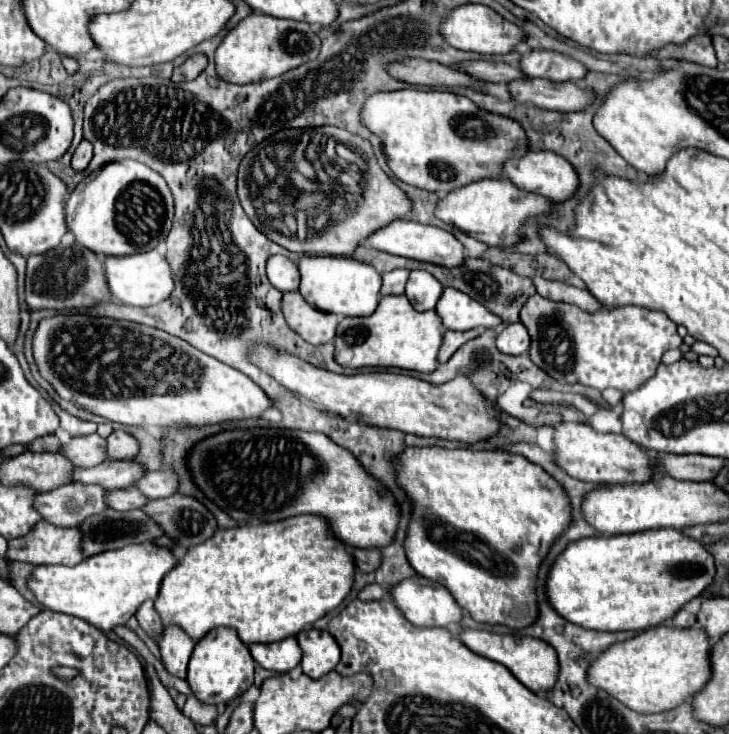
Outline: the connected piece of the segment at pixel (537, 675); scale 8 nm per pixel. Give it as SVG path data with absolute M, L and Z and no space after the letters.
M463 627L459 631L459 639L477 655L487 657L505 665L527 689L533 693L543 693L551 683L555 683L555 671L559 671L559 663L555 663L555 649L537 637L521 637L521 635L499 635L485 629L469 629Z

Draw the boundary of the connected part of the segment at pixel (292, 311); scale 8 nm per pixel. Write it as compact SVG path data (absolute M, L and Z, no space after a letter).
M299 291L285 293L281 309L291 329L307 339L307 343L321 345L335 339L339 317L335 313L325 313L311 307Z

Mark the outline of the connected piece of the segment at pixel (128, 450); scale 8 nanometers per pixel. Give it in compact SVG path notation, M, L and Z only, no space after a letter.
M117 429L107 437L107 447L105 447L107 459L117 459L117 461L133 459L137 449L139 449L137 441L123 429Z

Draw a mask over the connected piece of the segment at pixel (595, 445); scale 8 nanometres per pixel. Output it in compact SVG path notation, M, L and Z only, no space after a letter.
M559 423L555 425L555 465L567 475L595 483L595 485L615 485L615 483L643 483L651 477L647 475L647 459L651 459L641 447L635 447L623 435L599 433L585 423Z

